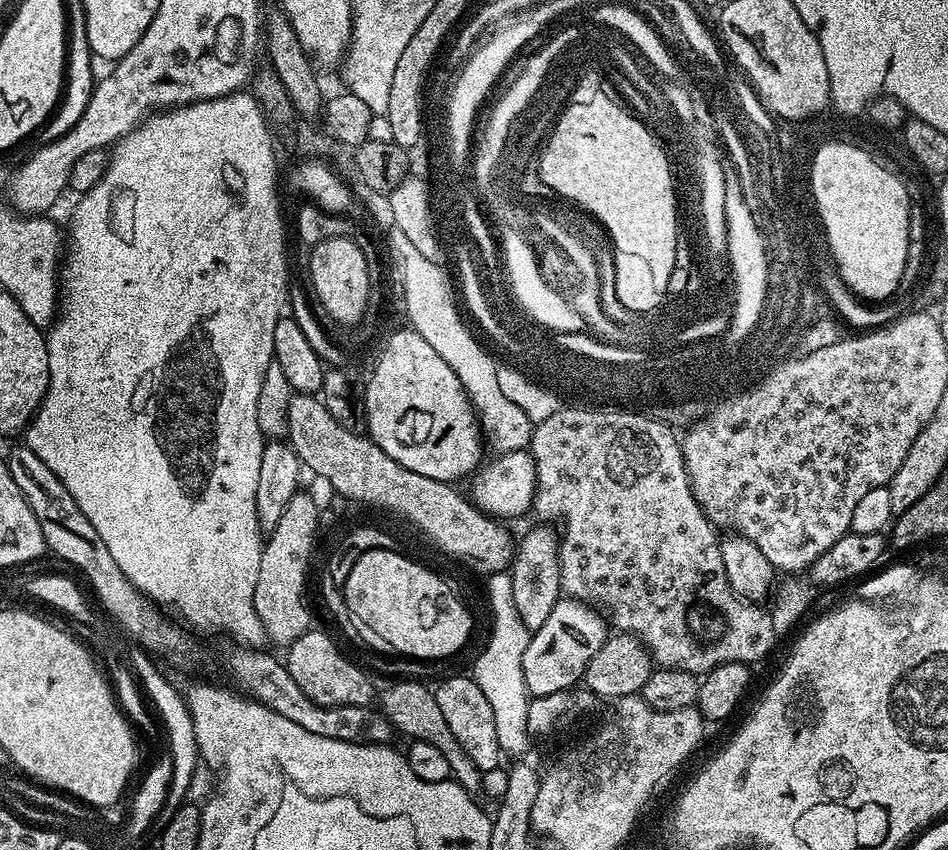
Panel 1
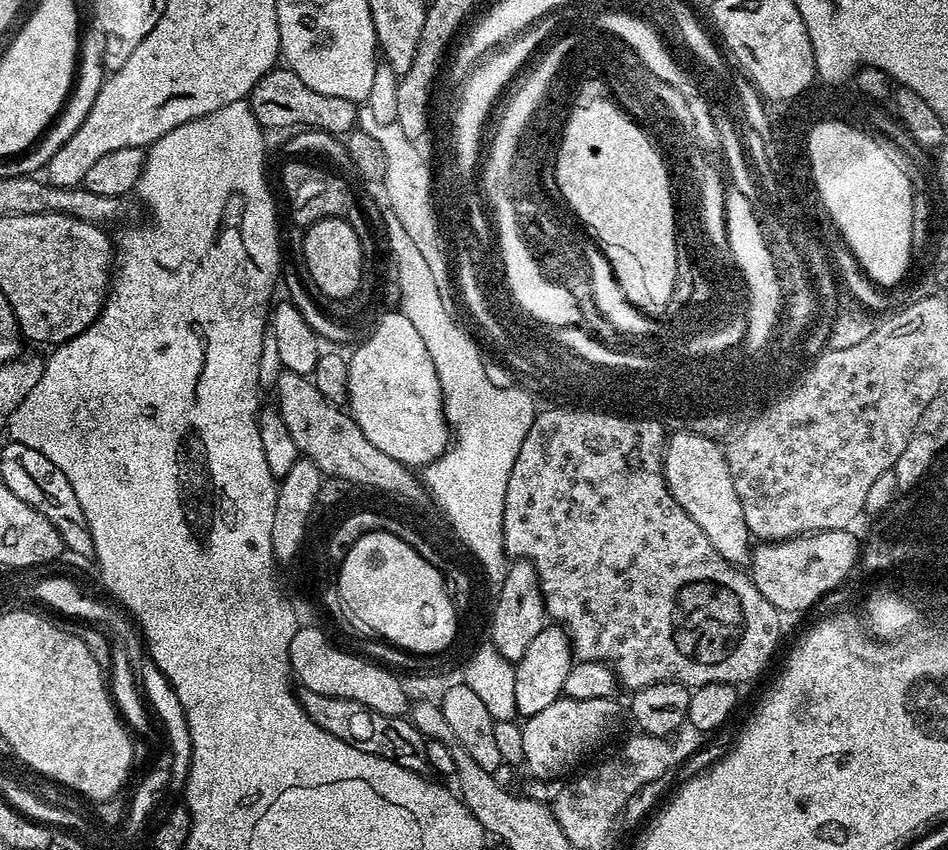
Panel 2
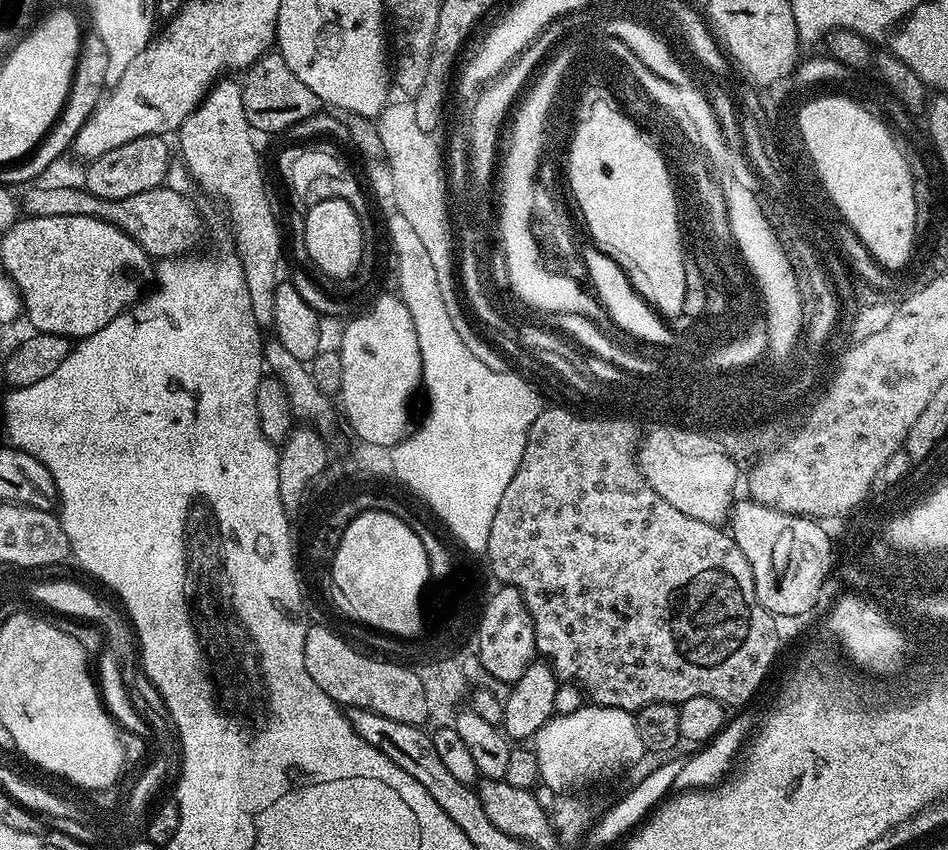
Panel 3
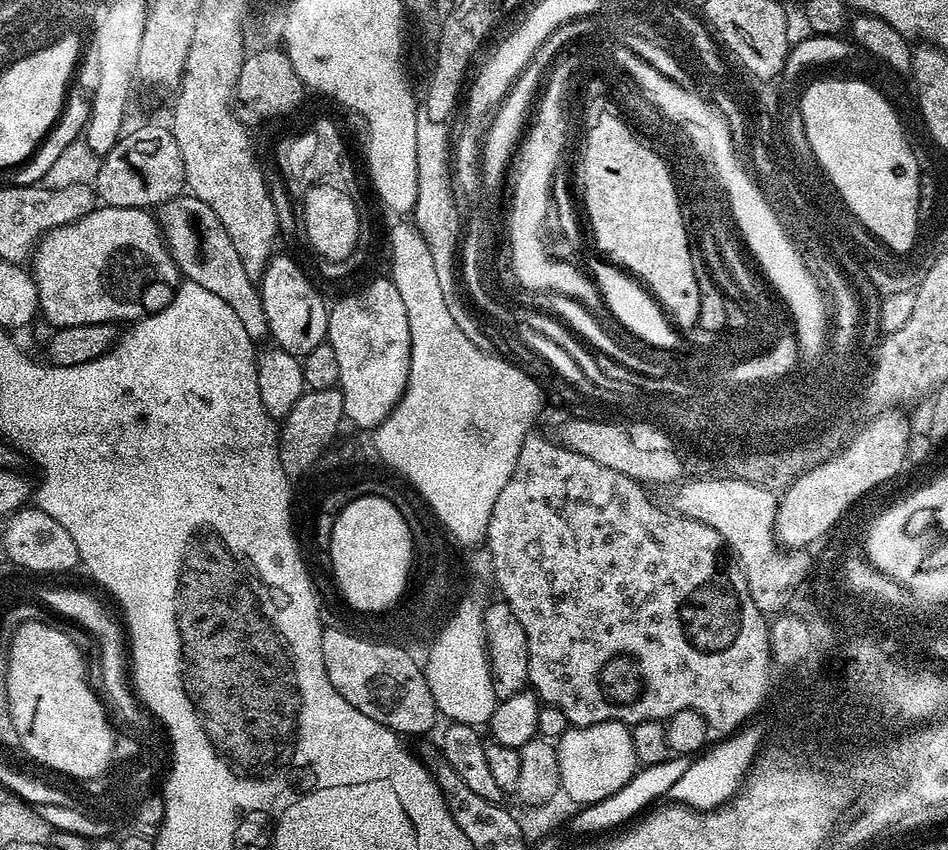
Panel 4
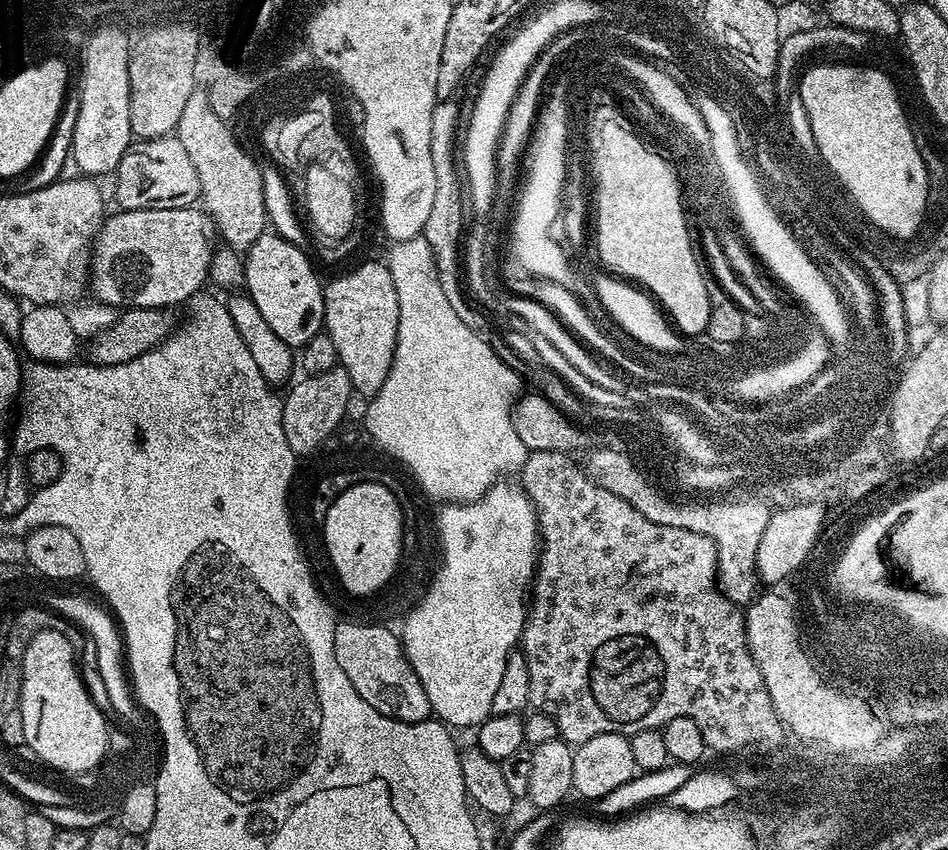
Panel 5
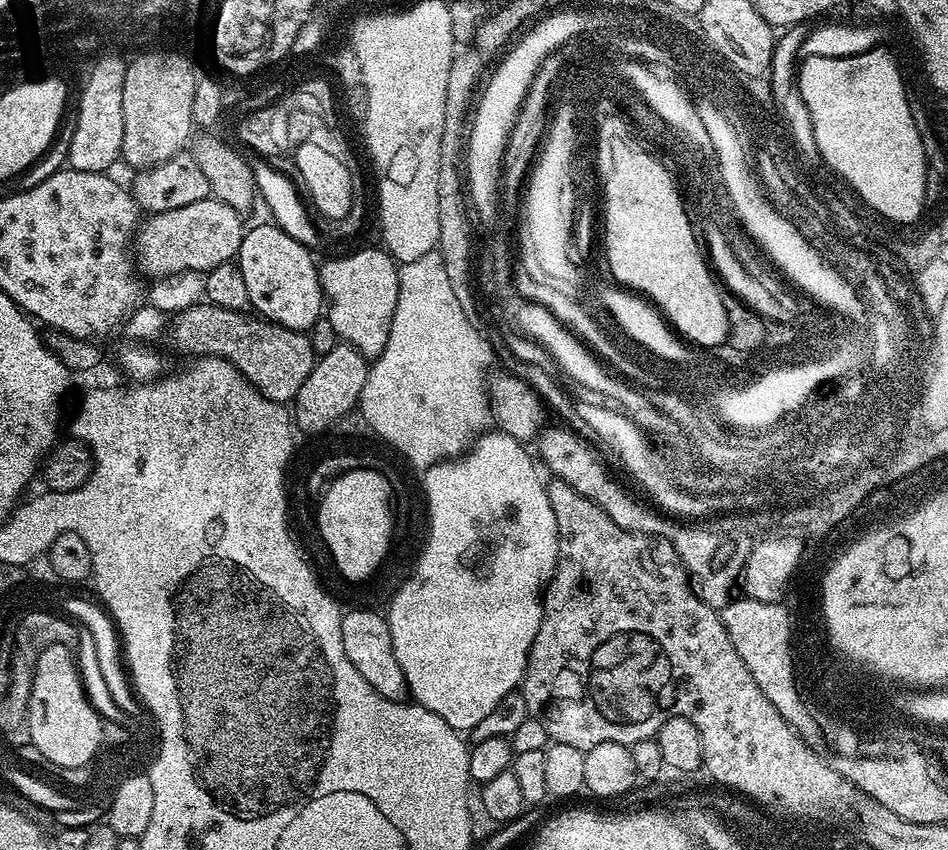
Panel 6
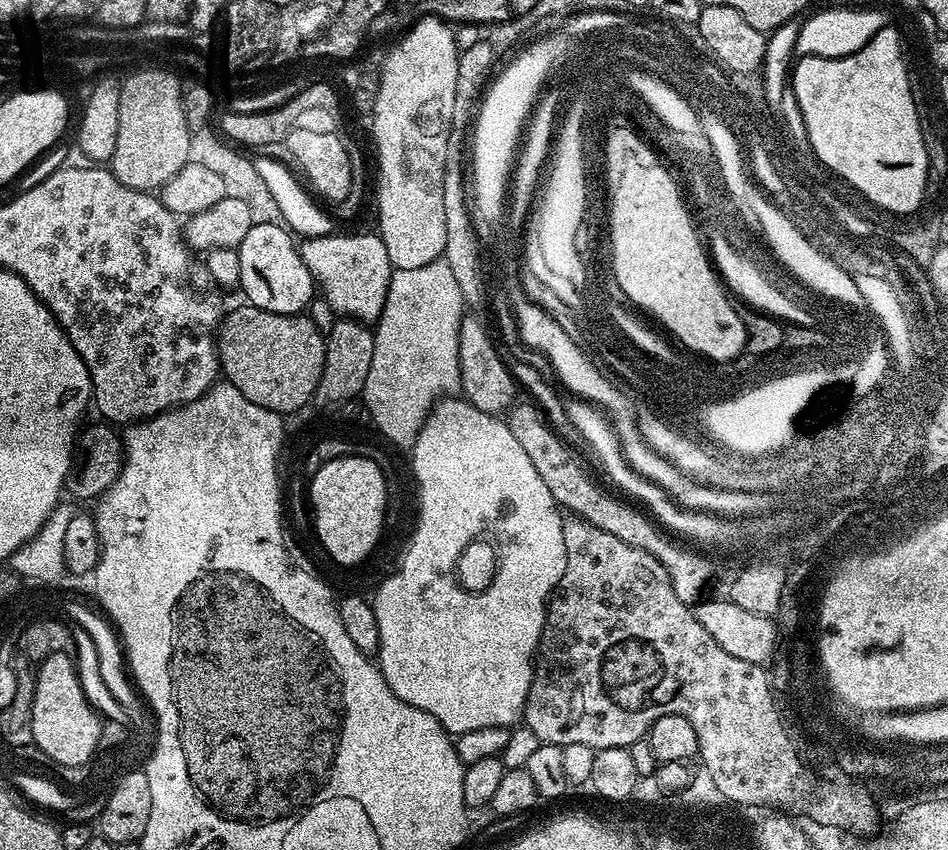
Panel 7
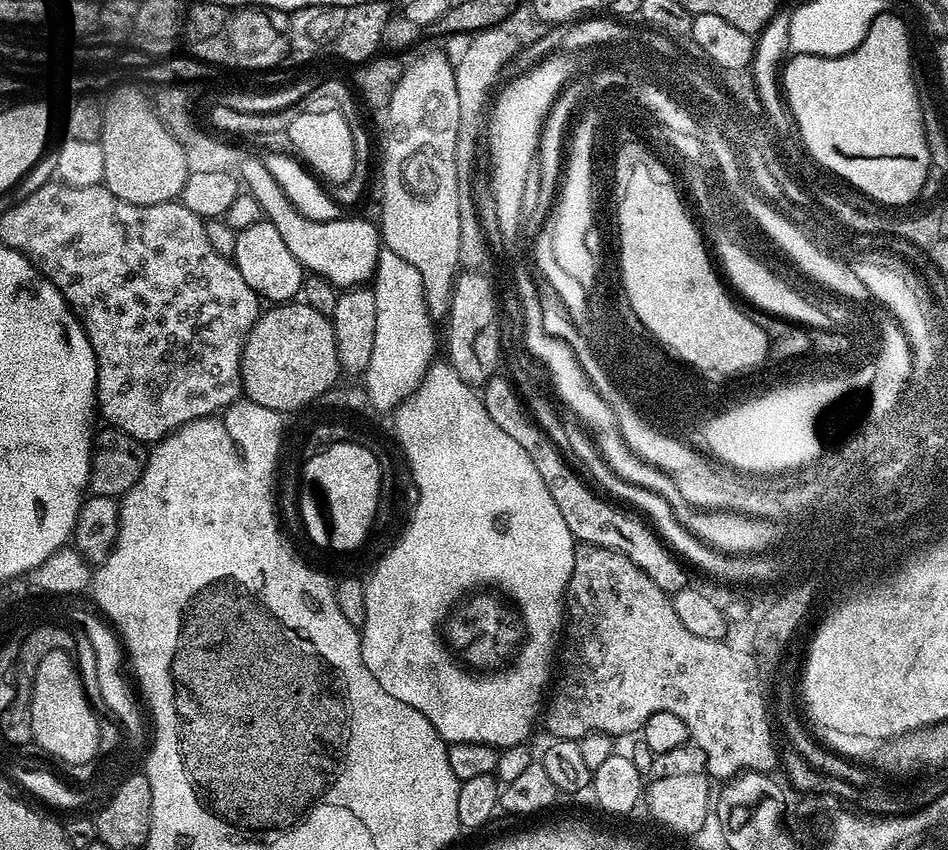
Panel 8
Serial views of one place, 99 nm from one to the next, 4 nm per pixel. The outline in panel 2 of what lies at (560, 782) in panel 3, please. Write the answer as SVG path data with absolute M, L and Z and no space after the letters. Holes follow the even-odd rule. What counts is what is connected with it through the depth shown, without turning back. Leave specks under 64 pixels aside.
M561 698L550 702L546 710L527 717L522 724L523 767L540 782L551 781L551 776L568 772L591 748L596 748L612 732L620 716L617 701L612 698Z

